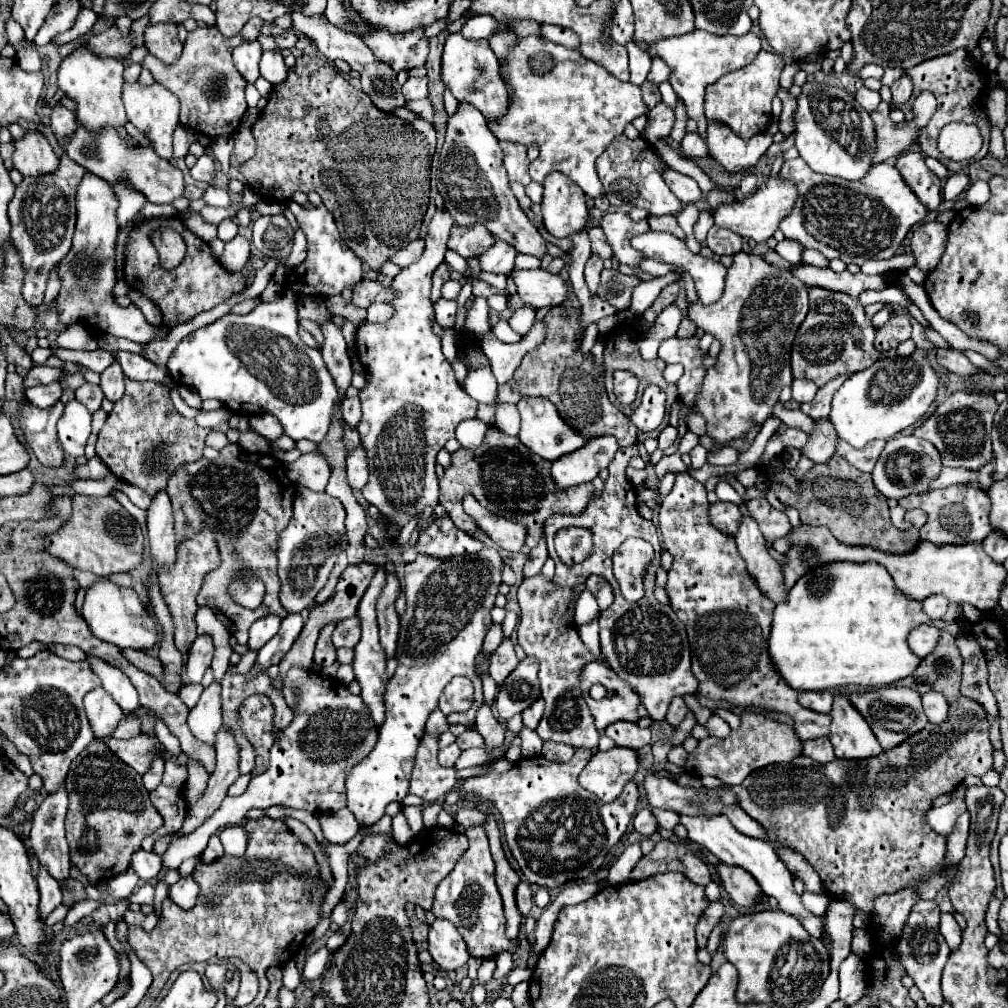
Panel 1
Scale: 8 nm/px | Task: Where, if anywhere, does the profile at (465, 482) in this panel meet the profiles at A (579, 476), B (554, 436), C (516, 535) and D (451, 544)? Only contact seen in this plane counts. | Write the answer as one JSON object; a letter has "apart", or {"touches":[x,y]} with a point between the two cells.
{"A":{"touches":[566,488]},"B":{"touches":[532,450]},"C":{"touches":[491,512]},"D":{"touches":[458,526]}}

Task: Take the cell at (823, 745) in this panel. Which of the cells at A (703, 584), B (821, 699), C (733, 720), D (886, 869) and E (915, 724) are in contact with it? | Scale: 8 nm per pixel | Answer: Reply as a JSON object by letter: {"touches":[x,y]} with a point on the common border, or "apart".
{"A":{"touches":[816,738]},"B":"apart","C":"apart","D":{"touches":[818,761]},"E":"apart"}

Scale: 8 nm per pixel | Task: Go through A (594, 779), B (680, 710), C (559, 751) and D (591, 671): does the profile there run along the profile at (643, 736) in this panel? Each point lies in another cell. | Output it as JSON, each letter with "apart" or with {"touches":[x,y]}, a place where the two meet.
{"A":{"touches":[626,747]},"B":"apart","C":"apart","D":{"touches":[621,721]}}

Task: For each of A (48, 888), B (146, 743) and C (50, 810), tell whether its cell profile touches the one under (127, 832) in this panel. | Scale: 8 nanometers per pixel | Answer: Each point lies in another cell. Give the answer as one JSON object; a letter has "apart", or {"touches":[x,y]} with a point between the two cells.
{"A":"apart","B":{"touches":[122,760]},"C":{"touches":[64,823]}}

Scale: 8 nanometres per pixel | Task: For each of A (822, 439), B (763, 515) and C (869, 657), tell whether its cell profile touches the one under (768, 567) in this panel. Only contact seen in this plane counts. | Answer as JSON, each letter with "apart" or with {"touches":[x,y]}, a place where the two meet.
{"A":"apart","B":{"touches":[759,529]},"C":{"touches":[786,600]}}

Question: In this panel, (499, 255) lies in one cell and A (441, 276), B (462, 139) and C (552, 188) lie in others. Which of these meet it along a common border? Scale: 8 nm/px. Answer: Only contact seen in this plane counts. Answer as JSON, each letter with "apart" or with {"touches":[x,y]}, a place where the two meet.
{"A":"apart","B":{"touches":[509,244]},"C":"apart"}

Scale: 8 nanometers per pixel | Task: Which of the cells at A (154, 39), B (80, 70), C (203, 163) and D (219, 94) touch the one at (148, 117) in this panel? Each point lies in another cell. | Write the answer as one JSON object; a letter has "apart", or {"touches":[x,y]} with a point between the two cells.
{"A":"apart","B":{"touches":[122,102]},"C":"apart","D":{"touches":[174,95]}}

